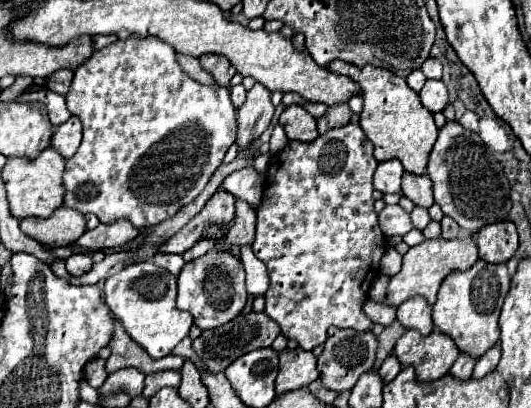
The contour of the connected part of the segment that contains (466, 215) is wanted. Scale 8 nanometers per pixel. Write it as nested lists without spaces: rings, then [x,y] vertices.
[[[447,121],[439,129],[439,137],[429,155],[427,175],[433,181],[435,203],[439,203],[443,213],[455,219],[459,227],[475,233],[487,223],[509,217],[509,181],[501,169],[501,163],[491,155],[479,133],[461,127],[459,121]]]

